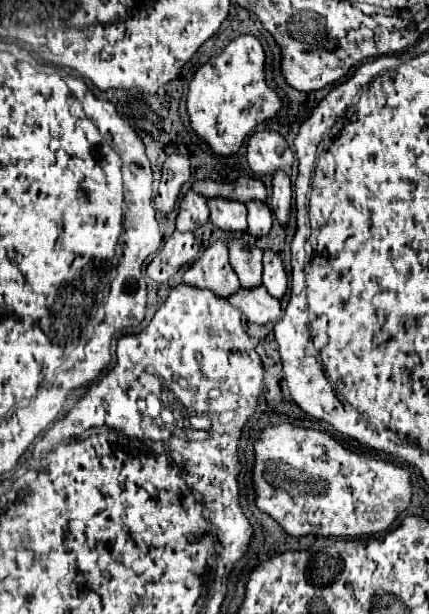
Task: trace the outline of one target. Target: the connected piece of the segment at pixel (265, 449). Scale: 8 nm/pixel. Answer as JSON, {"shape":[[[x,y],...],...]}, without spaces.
{"shape":[[[290,423],[266,427],[256,443],[254,461],[254,489],[256,507],[274,517],[288,535],[320,535],[354,539],[360,535],[374,535],[388,531],[400,513],[412,503],[412,483],[408,469],[381,459],[372,459],[350,451],[334,437],[316,431],[294,427]]]}

